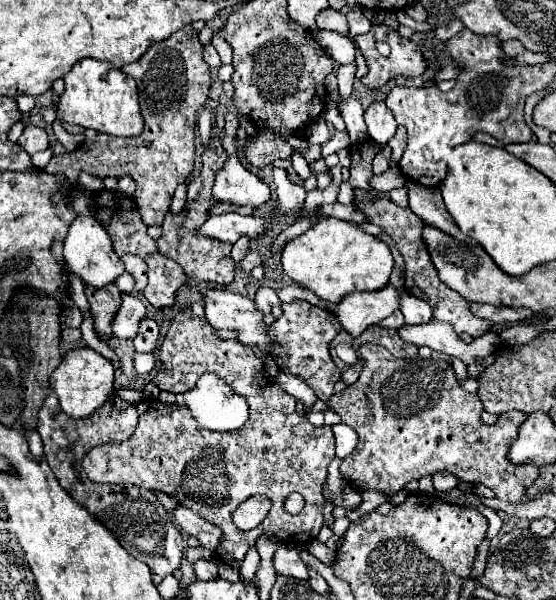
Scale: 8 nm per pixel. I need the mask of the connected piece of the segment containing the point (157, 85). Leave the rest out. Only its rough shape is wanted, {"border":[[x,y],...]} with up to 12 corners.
{"border":[[187,25],[121,67],[137,81],[139,137],[99,133],[45,167],[59,203],[83,171],[129,175],[161,225],[193,171],[211,69]]}

